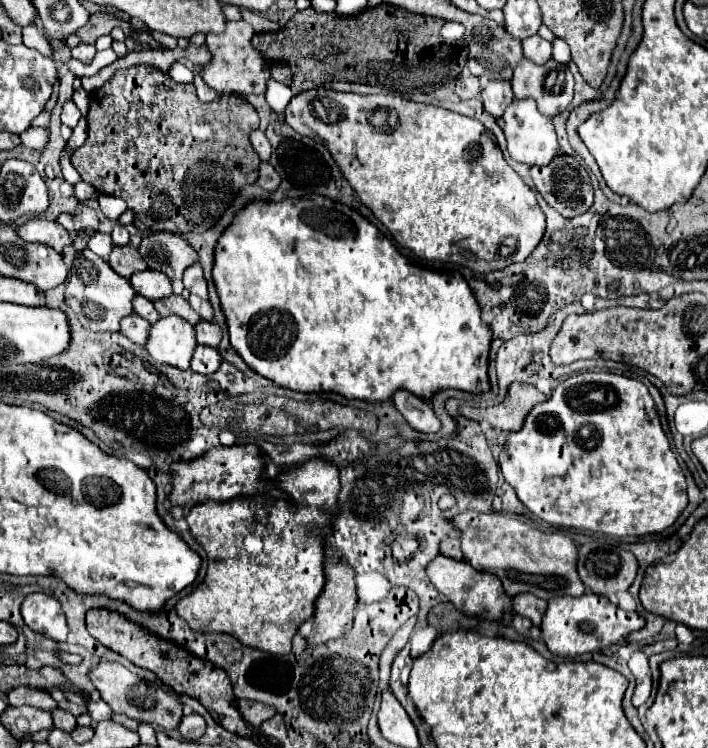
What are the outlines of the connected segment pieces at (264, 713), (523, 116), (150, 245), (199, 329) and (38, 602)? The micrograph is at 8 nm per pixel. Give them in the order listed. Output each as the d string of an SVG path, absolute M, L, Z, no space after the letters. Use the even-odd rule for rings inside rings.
M238 700L238 710L242 718L254 728L258 728L264 720L270 720L276 714L276 708L268 708L268 704L260 704L254 700Z
M514 98L514 102L506 108L502 116L502 130L508 142L508 152L516 162L522 162L528 166L544 166L544 164L550 164L552 158L558 154L558 140L556 140L554 124L550 118L538 112L534 100Z
M170 232L146 236L140 244L140 254L148 268L164 272L170 280L182 280L184 270L198 262L196 250L182 236Z
M200 320L196 324L196 336L198 336L198 344L204 344L204 346L212 346L212 348L218 348L220 340L222 340L222 330L216 322L206 322L206 320Z
M34 592L24 598L20 610L22 610L22 618L30 630L34 630L46 638L52 638L56 642L66 642L68 624L66 624L66 616L64 616L58 600L54 600L48 594Z

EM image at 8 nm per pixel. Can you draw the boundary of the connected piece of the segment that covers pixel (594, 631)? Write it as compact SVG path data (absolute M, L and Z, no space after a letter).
M582 594L582 596L560 596L548 602L548 610L542 620L542 640L546 642L548 650L556 656L578 656L584 652L596 652L604 646L618 644L630 632L640 630L646 624L642 616L636 612L624 612L622 608L614 606L608 598L596 594Z

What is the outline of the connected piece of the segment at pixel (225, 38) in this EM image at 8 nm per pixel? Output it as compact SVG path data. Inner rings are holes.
M228 22L224 34L208 34L206 46L212 54L212 60L208 64L202 64L202 78L204 82L218 94L240 94L240 96L252 96L252 94L264 94L266 84L270 80L270 66L266 66L264 56L256 52L252 46L254 30L248 22Z

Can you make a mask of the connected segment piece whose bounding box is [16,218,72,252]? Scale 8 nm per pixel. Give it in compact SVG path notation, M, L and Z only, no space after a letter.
M30 220L24 226L16 228L20 238L26 242L40 242L40 244L48 244L50 248L54 248L56 252L62 252L66 246L72 244L72 236L70 232L66 232L58 222L50 222L50 220Z

